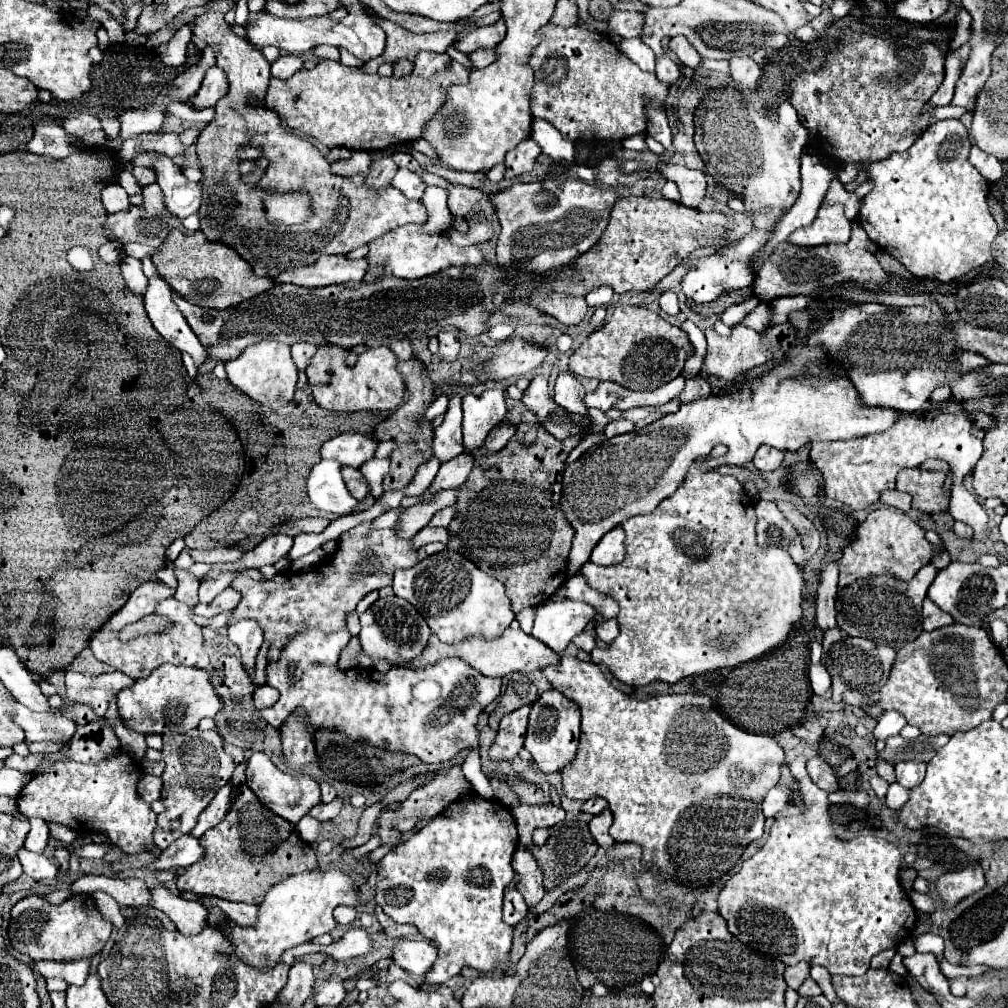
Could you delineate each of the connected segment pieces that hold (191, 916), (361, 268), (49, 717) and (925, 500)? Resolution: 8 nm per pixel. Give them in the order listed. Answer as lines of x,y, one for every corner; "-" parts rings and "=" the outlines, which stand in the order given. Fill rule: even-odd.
165,885
149,887
151,907
163,911
183,935
195,935
207,925
207,909
199,901
187,901
181,895
171,893
=
339,255
319,257
319,261
311,267
283,271
275,281
277,283
293,283
301,287
313,285
333,285
333,283
347,283
347,281
361,281
365,275
367,263
363,259
349,261
=
17,701
13,705
13,723
25,731
27,741
69,743
75,733
75,721
69,717
59,713
37,713
=
905,469
897,477
897,489
913,497
911,507
923,513
937,513
949,507
949,495
943,493
945,483
943,471
921,471

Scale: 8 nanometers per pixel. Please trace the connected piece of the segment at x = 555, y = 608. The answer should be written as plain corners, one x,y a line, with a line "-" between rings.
545,601
537,607
537,617
531,635
547,645
555,653
563,653
571,639
585,629
595,615
595,609
587,603

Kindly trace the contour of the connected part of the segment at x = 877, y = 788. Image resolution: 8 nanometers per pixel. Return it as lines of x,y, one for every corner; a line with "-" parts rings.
871,775
871,777
869,777
869,783
871,783
871,789
875,791
875,795
883,801
883,797
885,797
885,793
887,793
887,787
889,787
889,783
887,783
883,777
879,777
879,775

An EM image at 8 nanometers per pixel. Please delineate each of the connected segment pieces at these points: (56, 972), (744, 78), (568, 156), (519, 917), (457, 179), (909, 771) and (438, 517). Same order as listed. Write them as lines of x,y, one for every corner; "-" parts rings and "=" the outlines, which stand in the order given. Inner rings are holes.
75,959
75,961
37,961
37,971
49,979
49,977
61,977
71,985
83,985
91,971
91,959
=
743,55
743,57
731,57
729,59
731,67
731,77
741,83
745,89
753,91
757,87
757,79
761,75
761,67
755,63
753,57
=
543,119
533,121
531,139
541,147
541,151
545,155
549,155
553,159
553,163
561,165
561,163
573,161
573,153
575,153
573,143
563,139
553,127
549,127
547,121
543,121
=
505,893
505,899
503,899
503,919
509,925
517,925
519,921
523,921
527,911
529,909
527,909
525,899
523,899
521,893
=
421,165
422,169
425,171
429,171
430,173
435,173
440,177
443,177
449,182
459,183
461,185
472,187
472,188
480,188
482,185
483,178
485,174
482,172
463,172
463,171
455,171
451,169
446,169
441,165
=
901,761
895,765
897,783
901,783
907,789
917,787
925,777
925,763
919,761
=
445,507
441,511
435,513
435,517
429,521
429,525
435,525
435,527
447,527
451,523
451,519
455,517
455,507

